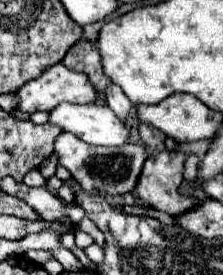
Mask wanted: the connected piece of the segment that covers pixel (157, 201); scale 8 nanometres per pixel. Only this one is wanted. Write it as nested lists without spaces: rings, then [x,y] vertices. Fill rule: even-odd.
[[[166,149],[156,155],[150,155],[130,195],[154,209],[166,211],[168,215],[180,215],[192,209],[192,205],[196,205],[198,201],[184,199],[178,193],[178,187],[182,183],[184,159],[186,159],[184,153]]]

